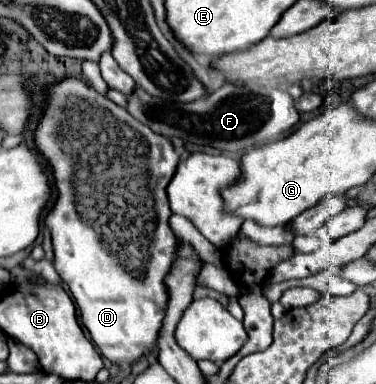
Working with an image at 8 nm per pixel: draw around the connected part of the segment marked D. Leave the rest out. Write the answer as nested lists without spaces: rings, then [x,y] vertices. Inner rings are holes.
[[[64,79],[62,83],[52,85],[48,95],[50,99],[36,131],[36,145],[50,161],[58,187],[58,203],[46,217],[56,255],[54,267],[70,289],[82,313],[82,323],[90,331],[100,355],[114,365],[134,363],[154,349],[166,317],[170,297],[164,277],[170,273],[178,251],[178,239],[168,225],[172,213],[166,185],[170,183],[180,157],[170,139],[154,133],[150,127],[136,121],[124,107],[98,95],[80,79]]]

